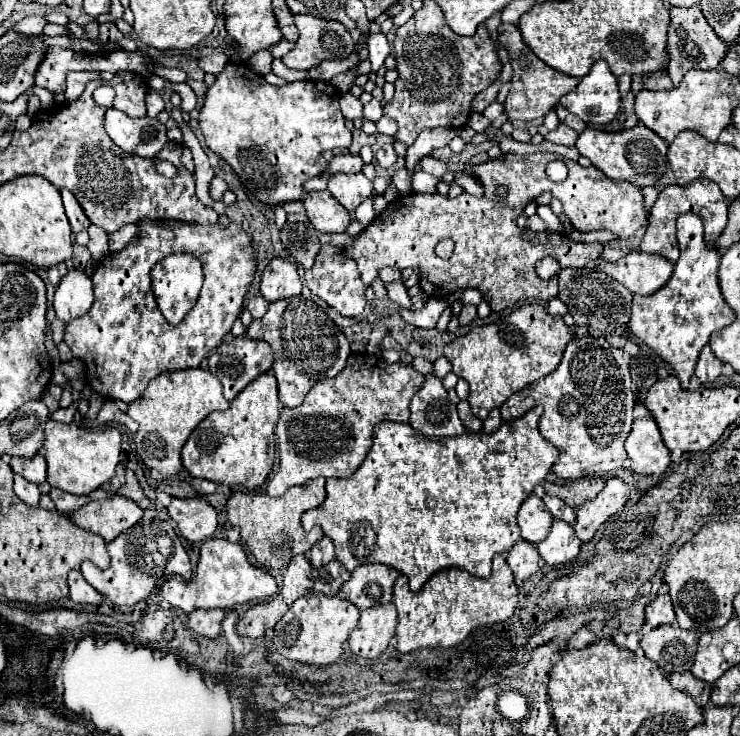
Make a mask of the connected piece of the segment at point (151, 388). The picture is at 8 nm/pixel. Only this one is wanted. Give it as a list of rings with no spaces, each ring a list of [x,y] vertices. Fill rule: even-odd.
[[[182,369],[174,373],[162,373],[148,383],[142,397],[130,403],[128,415],[140,423],[134,443],[138,457],[152,469],[160,471],[164,477],[172,477],[182,471],[180,449],[186,437],[196,429],[196,425],[212,411],[224,411],[230,403],[222,395],[220,381],[208,369]]]

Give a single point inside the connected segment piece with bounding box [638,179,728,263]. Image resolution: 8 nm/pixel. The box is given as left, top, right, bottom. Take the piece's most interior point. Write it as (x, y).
(702, 197)

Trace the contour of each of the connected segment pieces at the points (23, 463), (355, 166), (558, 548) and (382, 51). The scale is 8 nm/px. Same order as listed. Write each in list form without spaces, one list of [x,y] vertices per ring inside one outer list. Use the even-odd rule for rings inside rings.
[[[40,453],[34,459],[12,457],[10,467],[14,473],[22,475],[26,481],[30,481],[34,485],[40,485],[46,481],[46,461],[44,461],[44,455],[40,455]]]
[[[348,153],[348,155],[336,155],[330,161],[330,165],[326,167],[326,171],[330,175],[334,175],[334,173],[360,173],[362,165],[364,165],[364,161],[362,161],[360,155],[350,155]]]
[[[554,521],[550,535],[538,545],[538,553],[546,565],[560,565],[572,561],[580,553],[582,541],[576,537],[572,525],[564,521]]]
[[[376,33],[376,35],[368,37],[368,51],[370,51],[368,59],[372,63],[372,71],[376,73],[384,65],[384,59],[392,53],[392,47],[384,33]]]

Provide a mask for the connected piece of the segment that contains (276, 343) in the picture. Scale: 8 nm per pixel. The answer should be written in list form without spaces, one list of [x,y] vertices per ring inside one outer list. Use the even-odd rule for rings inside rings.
[[[302,295],[270,303],[266,315],[258,321],[252,321],[248,337],[270,343],[276,355],[274,377],[278,379],[278,397],[284,407],[300,405],[314,383],[336,377],[346,367],[346,361],[352,353],[350,341],[344,337],[342,329],[326,315],[322,307]],[[302,317],[308,317],[304,329]]]

